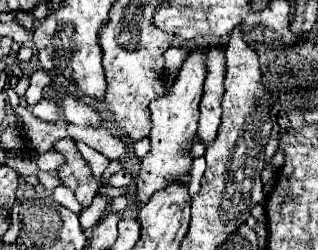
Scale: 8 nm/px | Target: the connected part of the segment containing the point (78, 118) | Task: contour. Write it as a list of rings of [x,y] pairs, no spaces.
[[[63,95],[57,99],[57,103],[63,109],[63,119],[67,123],[75,123],[75,125],[87,125],[87,127],[99,127],[101,125],[101,115],[97,113],[97,109],[89,107],[85,101],[75,99],[71,95]]]

